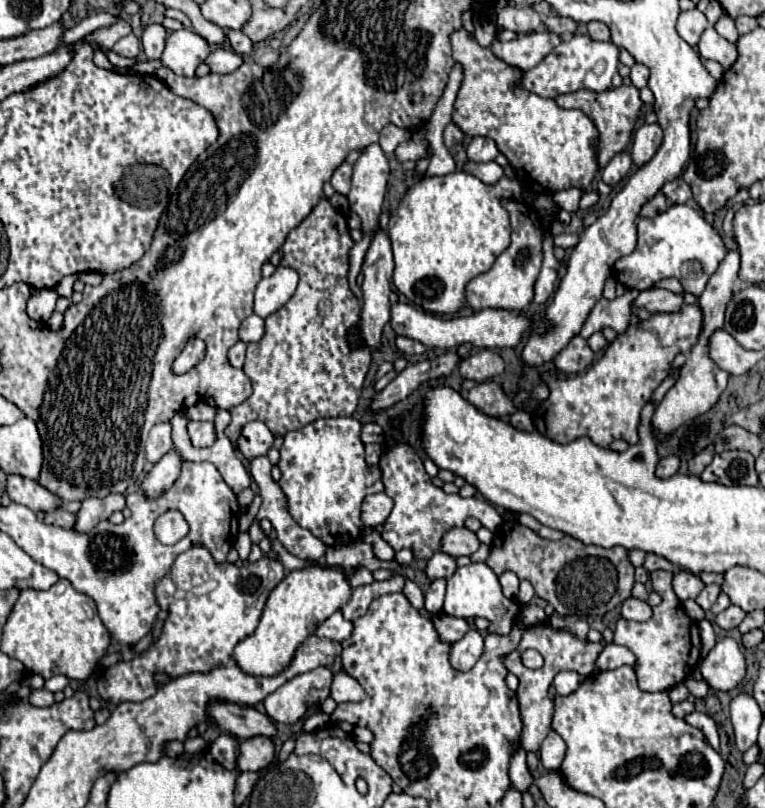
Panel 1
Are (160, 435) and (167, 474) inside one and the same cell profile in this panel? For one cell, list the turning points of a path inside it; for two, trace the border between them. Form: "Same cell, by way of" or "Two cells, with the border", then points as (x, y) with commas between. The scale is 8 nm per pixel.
Two cells, with the border (149, 465), (160, 461), (160, 459), (173, 448)

